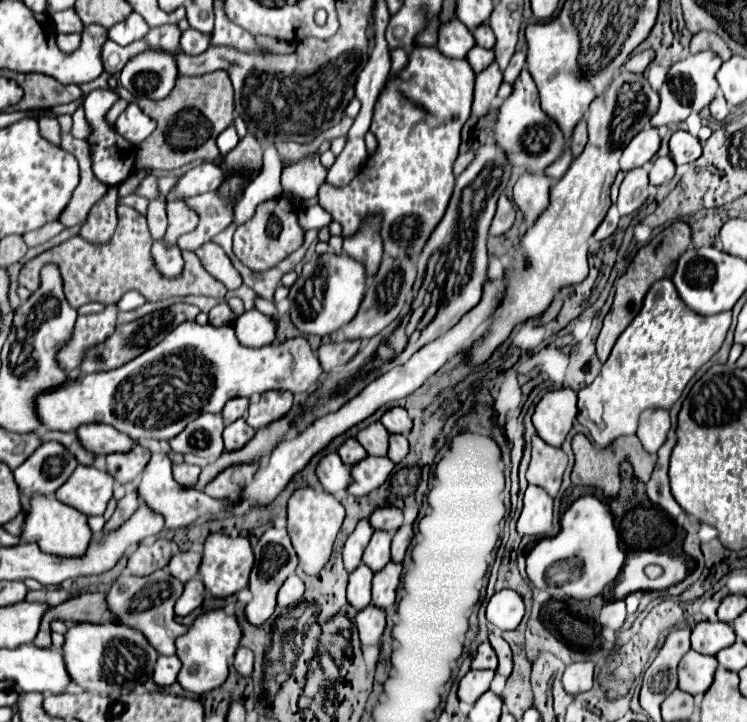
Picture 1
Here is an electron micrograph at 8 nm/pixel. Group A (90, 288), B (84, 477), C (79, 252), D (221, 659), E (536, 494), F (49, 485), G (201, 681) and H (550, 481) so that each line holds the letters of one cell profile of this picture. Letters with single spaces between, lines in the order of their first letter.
A C
B
D G
E
F
H

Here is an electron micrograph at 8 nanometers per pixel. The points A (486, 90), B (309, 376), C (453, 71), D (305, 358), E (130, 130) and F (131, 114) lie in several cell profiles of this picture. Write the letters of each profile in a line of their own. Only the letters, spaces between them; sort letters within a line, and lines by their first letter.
A
B D
C
E F

